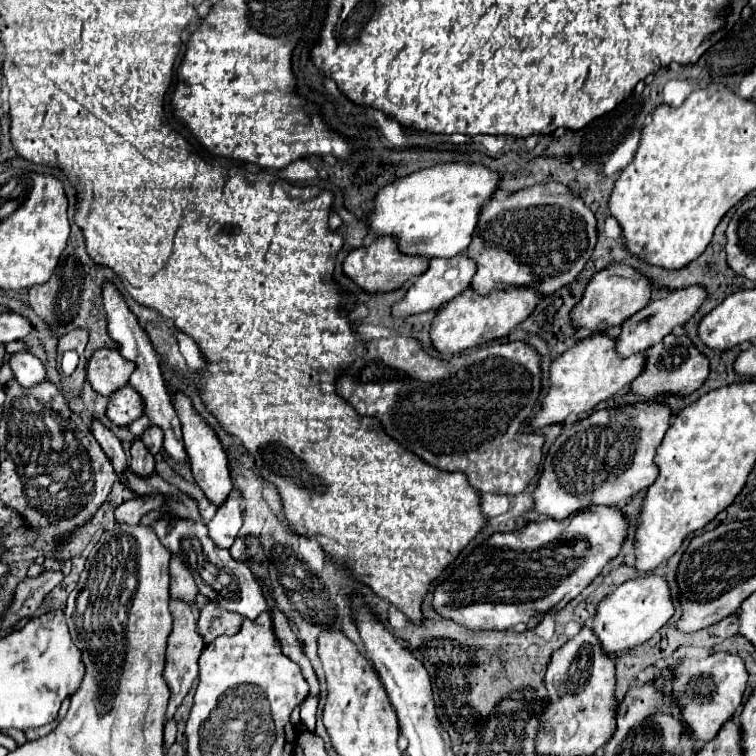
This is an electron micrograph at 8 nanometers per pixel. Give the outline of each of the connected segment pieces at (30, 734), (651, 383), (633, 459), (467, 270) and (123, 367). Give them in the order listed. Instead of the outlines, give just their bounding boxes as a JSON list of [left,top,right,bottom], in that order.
[[23,719,59,741],[631,333,709,397],[533,403,671,521],[391,255,477,317],[87,349,133,397]]

